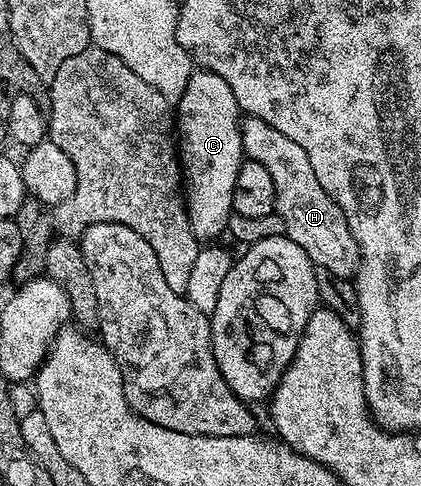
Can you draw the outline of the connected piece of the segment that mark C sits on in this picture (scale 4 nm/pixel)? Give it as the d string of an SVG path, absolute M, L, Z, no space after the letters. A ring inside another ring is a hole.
M197 68L186 83L179 101L174 105L174 133L178 138L178 156L182 170L182 188L184 205L188 209L190 231L194 231L196 240L201 243L212 243L220 236L225 236L228 221L232 218L232 200L234 199L234 179L238 179L238 167L246 160L242 147L240 122L242 111L230 91L230 83L209 69Z

